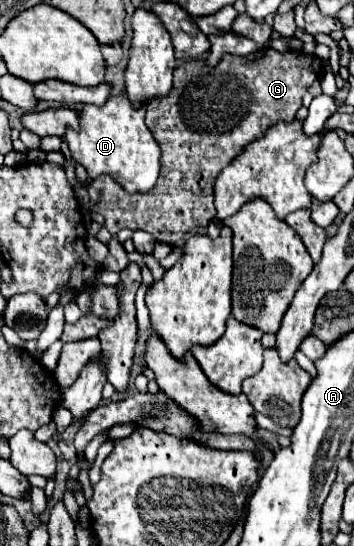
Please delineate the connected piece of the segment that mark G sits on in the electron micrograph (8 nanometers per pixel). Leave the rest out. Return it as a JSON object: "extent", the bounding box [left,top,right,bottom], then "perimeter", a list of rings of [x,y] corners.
{"extent":[89,47,323,245],"perimeter":[[[271,47],[245,57],[227,53],[215,67],[209,67],[203,59],[185,61],[173,71],[171,91],[163,97],[153,97],[147,103],[145,123],[163,147],[161,171],[155,187],[147,193],[129,193],[111,175],[101,175],[89,185],[91,209],[105,217],[105,227],[109,233],[117,233],[123,227],[145,229],[153,233],[155,241],[167,245],[179,243],[183,233],[193,227],[207,227],[207,223],[215,217],[213,189],[217,173],[229,165],[229,161],[245,147],[245,143],[261,137],[271,125],[277,121],[293,121],[297,109],[303,105],[303,95],[321,75],[321,71],[323,61],[317,55],[307,55],[301,51],[279,53]]]}

